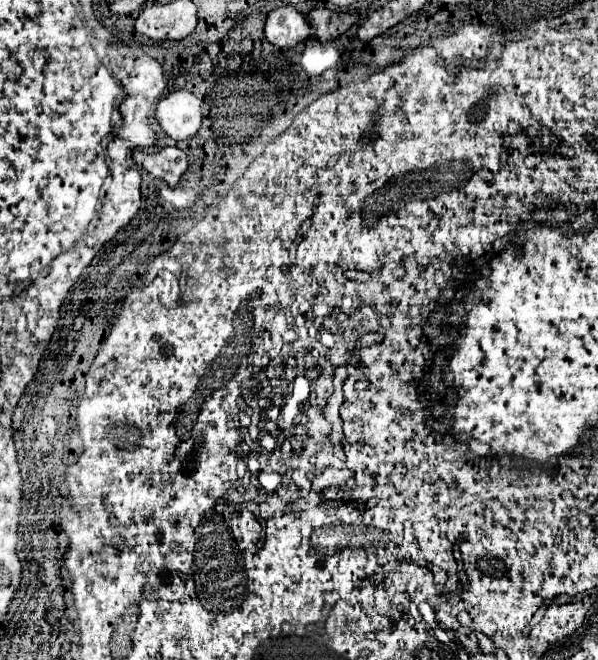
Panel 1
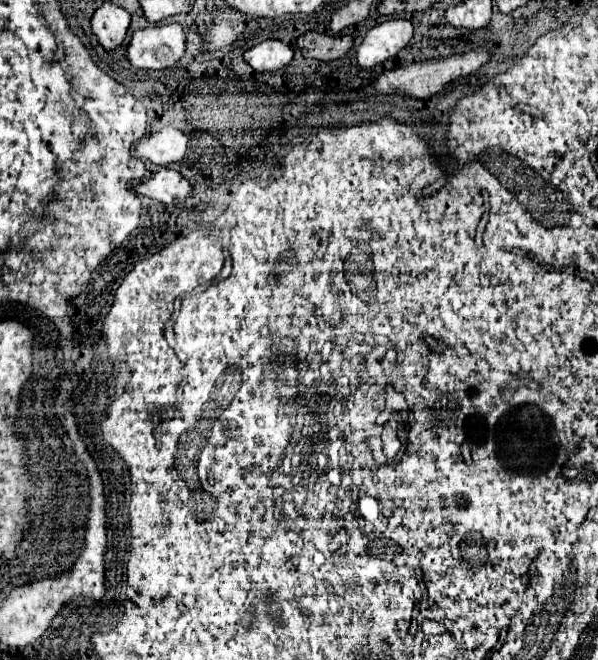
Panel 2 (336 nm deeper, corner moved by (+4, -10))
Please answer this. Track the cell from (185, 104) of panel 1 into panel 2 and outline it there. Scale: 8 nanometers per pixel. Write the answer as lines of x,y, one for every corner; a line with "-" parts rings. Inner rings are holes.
167,125
161,131
149,135
141,143
137,143
135,151
147,161
167,167
185,157
187,143
189,143
189,139
185,137
183,131
175,129
173,125

